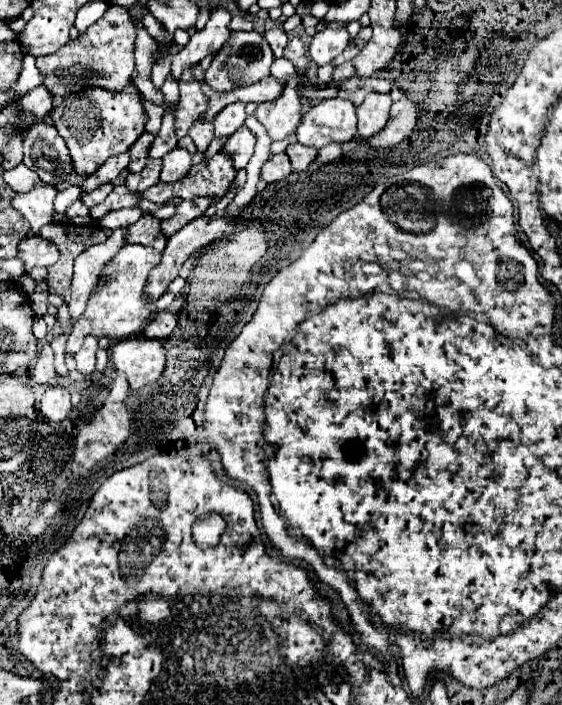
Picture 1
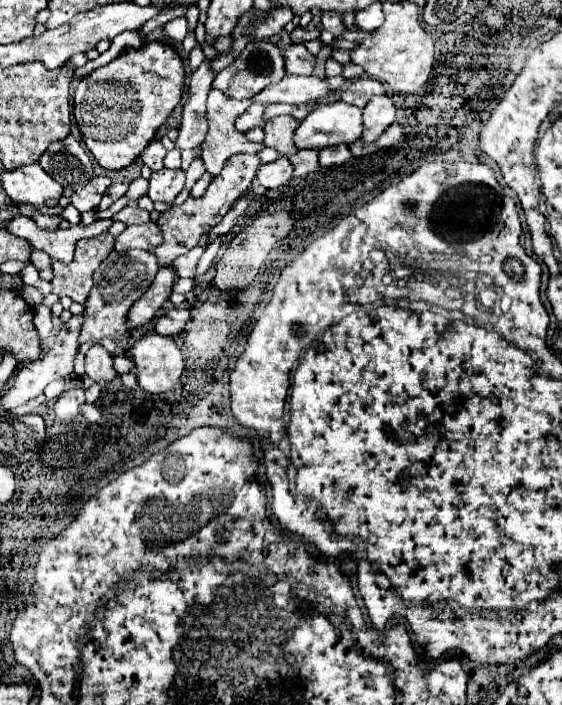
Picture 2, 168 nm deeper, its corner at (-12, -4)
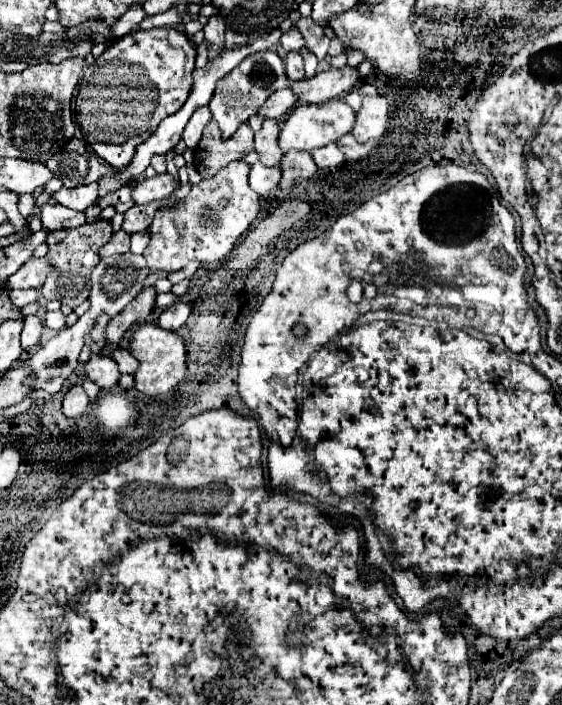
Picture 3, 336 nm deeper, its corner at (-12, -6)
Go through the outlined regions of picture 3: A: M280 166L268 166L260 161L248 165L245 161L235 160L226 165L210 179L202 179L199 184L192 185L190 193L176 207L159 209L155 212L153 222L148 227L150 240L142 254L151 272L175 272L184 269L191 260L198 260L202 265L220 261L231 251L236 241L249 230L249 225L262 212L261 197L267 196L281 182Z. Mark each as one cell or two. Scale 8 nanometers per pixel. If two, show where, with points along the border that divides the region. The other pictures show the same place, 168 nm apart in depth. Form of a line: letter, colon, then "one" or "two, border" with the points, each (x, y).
A: two, border (250, 166), (247, 178), (248, 184), (260, 197)

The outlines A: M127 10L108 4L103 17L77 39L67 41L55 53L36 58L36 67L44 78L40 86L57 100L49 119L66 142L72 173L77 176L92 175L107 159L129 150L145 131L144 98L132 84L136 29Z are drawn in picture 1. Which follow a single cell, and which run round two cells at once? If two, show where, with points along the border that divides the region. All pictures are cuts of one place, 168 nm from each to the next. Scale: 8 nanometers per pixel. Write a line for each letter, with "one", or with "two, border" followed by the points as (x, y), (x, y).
A: two, border (132, 85), (115, 93), (100, 87), (91, 87), (66, 98), (56, 99)

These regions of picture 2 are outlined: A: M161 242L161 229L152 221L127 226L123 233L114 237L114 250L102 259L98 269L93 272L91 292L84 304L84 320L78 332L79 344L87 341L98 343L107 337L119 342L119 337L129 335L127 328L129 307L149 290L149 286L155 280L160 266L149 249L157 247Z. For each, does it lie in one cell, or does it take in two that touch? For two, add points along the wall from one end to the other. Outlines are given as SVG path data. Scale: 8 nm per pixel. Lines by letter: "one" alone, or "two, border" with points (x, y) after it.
A: two, border (113, 250), (124, 250), (133, 247), (148, 250)

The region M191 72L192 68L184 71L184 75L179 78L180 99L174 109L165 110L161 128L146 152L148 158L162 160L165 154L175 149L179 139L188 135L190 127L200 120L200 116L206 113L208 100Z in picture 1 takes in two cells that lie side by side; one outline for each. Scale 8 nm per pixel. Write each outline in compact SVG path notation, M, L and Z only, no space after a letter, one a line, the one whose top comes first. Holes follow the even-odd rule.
M192 68L184 71L178 81L181 96L174 108L174 125L178 140L188 135L190 127L200 120L200 116L206 113L208 107L208 100L200 84L192 78L191 72Z
M175 109L165 110L161 128L156 134L153 144L149 146L149 150L146 152L148 158L162 160L165 154L177 146L178 139L174 125L174 112Z

